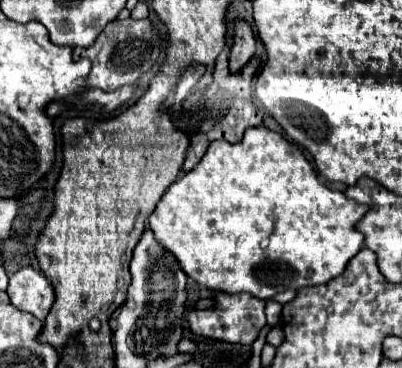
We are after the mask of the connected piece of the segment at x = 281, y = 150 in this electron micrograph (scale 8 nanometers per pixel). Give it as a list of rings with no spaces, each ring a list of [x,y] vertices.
[[[257,126],[257,128],[247,128],[245,136],[241,142],[237,144],[229,144],[223,140],[215,140],[209,144],[205,156],[199,160],[199,164],[187,172],[181,180],[175,180],[167,192],[163,194],[163,198],[159,200],[159,204],[155,206],[153,214],[149,216],[149,228],[153,230],[153,236],[159,244],[163,244],[163,248],[167,248],[169,252],[175,254],[175,258],[179,260],[179,266],[183,266],[183,272],[195,280],[197,284],[211,288],[211,290],[219,290],[219,292],[227,292],[227,294],[239,294],[239,292],[249,292],[261,300],[269,300],[271,296],[275,296],[277,292],[283,292],[287,288],[303,288],[303,286],[317,286],[317,284],[325,284],[329,280],[333,280],[335,276],[339,276],[347,262],[363,248],[363,234],[355,230],[357,220],[367,212],[367,206],[357,204],[355,200],[347,198],[343,192],[335,192],[329,190],[325,184],[321,184],[317,180],[315,170],[311,168],[311,164],[307,162],[307,158],[303,156],[303,152],[295,146],[295,144],[287,144],[283,140],[281,134],[265,128],[265,126]]]

